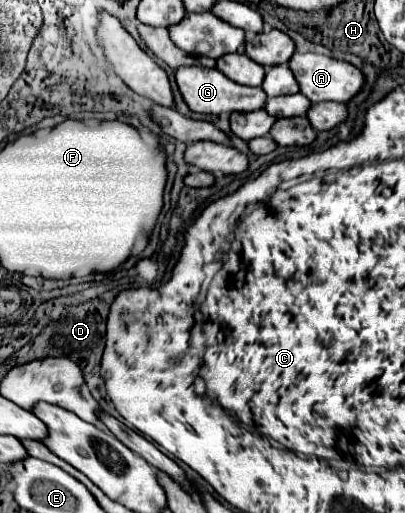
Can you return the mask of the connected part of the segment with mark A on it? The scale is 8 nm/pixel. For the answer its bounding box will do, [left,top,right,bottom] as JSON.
[287,53,363,103]

